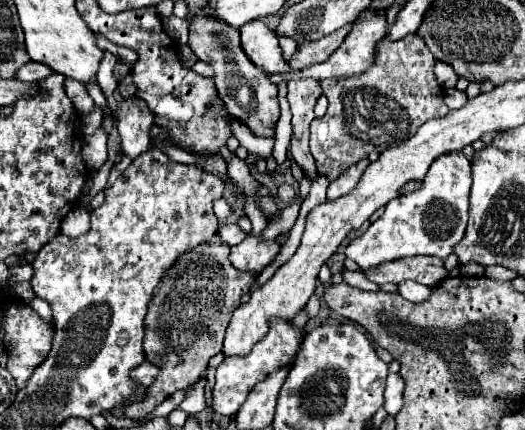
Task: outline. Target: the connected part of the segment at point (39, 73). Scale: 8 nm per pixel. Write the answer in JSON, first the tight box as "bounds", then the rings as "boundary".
{"bounds":[16,61,50,81],"boundary":[[[30,61],[28,65],[24,65],[22,69],[18,69],[16,73],[16,79],[20,81],[42,81],[46,77],[50,77],[50,67],[48,65],[40,65],[40,63],[34,63]]]}

